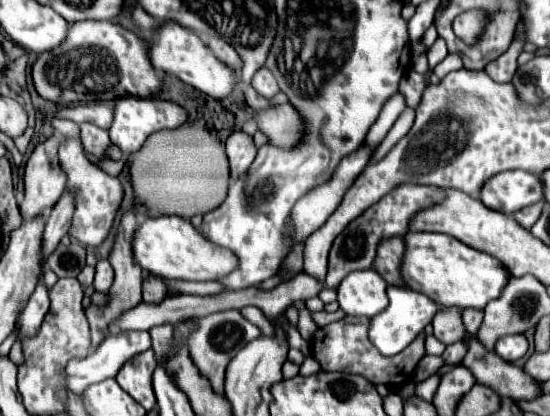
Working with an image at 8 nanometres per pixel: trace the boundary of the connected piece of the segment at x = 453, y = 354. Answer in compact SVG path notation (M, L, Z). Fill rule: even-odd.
M458 341L458 343L454 343L454 345L448 345L442 357L444 357L444 361L446 361L448 365L452 365L452 363L460 363L460 361L464 359L464 355L466 355L466 351L468 351L468 347L466 347L466 343L462 343L462 341Z

